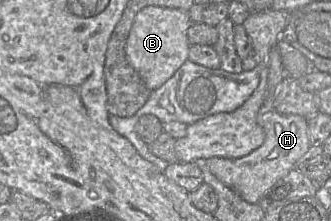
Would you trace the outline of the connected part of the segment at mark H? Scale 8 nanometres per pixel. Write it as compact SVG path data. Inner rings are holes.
M263 104L257 122L265 132L265 140L259 148L237 159L221 157L207 159L211 173L251 204L258 204L280 179L295 168L300 158L311 147L308 137L308 119L302 116L282 115L274 109L265 109Z

